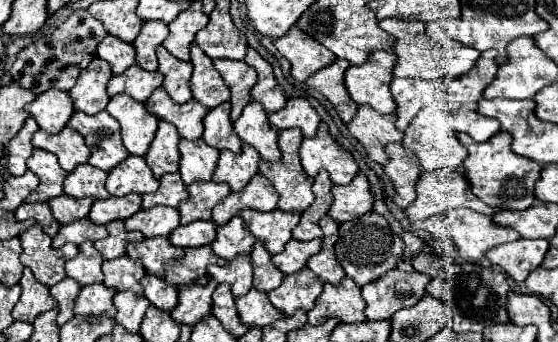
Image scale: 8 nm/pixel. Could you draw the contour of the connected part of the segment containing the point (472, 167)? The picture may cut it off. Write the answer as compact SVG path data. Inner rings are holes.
M499 131L485 143L475 143L469 135L459 133L457 135L463 147L467 147L469 157L465 159L465 175L467 181L471 183L471 191L485 201L489 207L499 207L499 209L527 209L535 203L535 183L541 175L541 165L519 157L517 153L511 151L511 135L505 131Z

